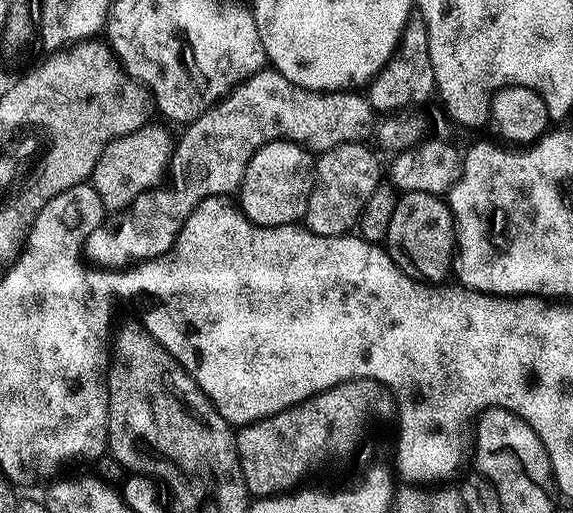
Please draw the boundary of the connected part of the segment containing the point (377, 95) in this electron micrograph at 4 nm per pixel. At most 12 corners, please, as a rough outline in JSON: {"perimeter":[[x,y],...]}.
{"perimeter":[[424,19],[404,25],[396,51],[366,87],[380,112],[436,94]]}

